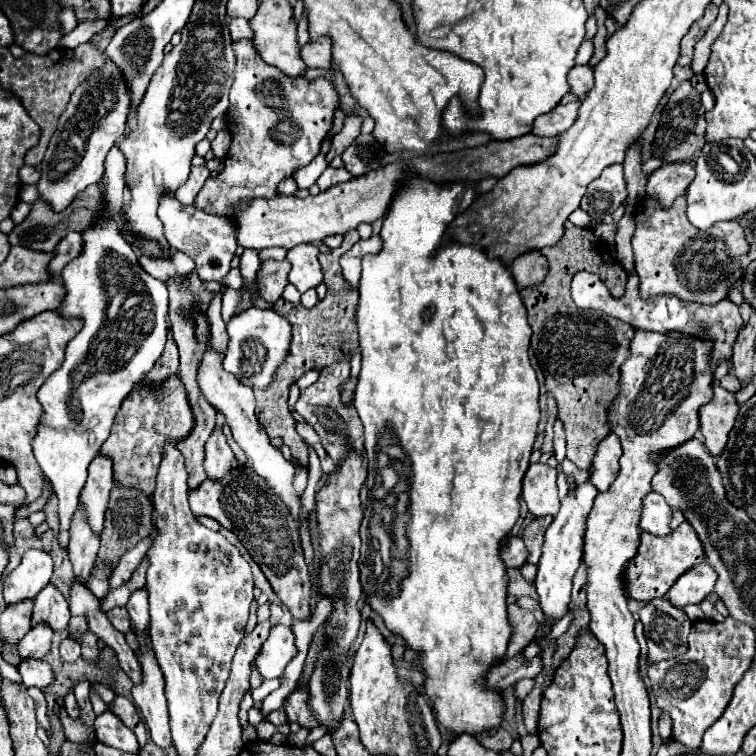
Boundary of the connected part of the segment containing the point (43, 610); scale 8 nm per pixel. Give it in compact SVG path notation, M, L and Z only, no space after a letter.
M52 584L40 590L40 594L34 600L34 608L32 608L32 628L44 622L52 630L60 630L68 626L70 618L71 613L64 596Z

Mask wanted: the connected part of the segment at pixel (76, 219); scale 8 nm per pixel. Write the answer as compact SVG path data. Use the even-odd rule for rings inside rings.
M88 186L84 192L80 192L80 196L64 210L64 212L52 212L52 208L48 208L48 204L44 204L44 200L36 200L32 204L30 214L26 216L24 222L16 224L14 230L10 232L10 242L32 248L32 250L40 250L40 252L52 252L56 248L56 244L70 232L82 232L84 228L88 228L88 224L92 224L92 220L96 220L96 208L100 208L100 186Z

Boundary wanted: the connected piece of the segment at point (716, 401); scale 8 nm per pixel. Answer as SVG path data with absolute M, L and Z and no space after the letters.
M714 386L714 398L700 408L700 430L704 434L704 446L712 456L718 456L728 442L728 434L734 428L738 416L738 400L734 392Z

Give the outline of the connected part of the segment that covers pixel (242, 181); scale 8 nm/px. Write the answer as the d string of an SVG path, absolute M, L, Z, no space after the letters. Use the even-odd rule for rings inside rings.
M238 40L232 44L236 54L236 78L230 88L230 108L226 112L228 132L232 134L232 144L228 150L228 158L224 158L224 170L216 178L208 178L200 194L196 196L194 206L208 212L224 216L232 210L234 204L240 200L254 200L254 198L272 198L276 196L276 186L280 180L290 178L292 170L306 166L318 152L320 144L326 138L326 132L332 128L334 110L338 106L338 92L334 90L332 82L326 78L308 80L308 78L290 78L280 74L278 68L266 64L252 40Z

